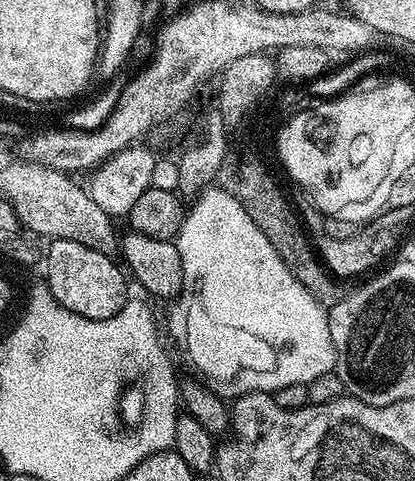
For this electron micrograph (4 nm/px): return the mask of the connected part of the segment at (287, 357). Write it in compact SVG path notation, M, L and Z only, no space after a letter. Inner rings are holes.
M208 187L203 189L199 196L188 206L185 214L185 222L181 224L181 230L177 232L175 238L181 257L180 269L182 273L182 288L175 300L170 304L169 311L169 329L178 343L183 345L183 351L191 361L192 365L202 373L200 376L206 382L217 385L233 385L237 393L266 393L272 395L277 389L289 387L291 384L303 384L305 386L319 378L321 375L327 375L334 372L336 365L334 345L331 343L331 331L329 325L329 316L326 308L321 306L309 292L299 283L286 264L280 259L275 247L271 246L263 231L256 227L247 211L242 207L241 202L237 200L232 192L225 189L215 189Z

